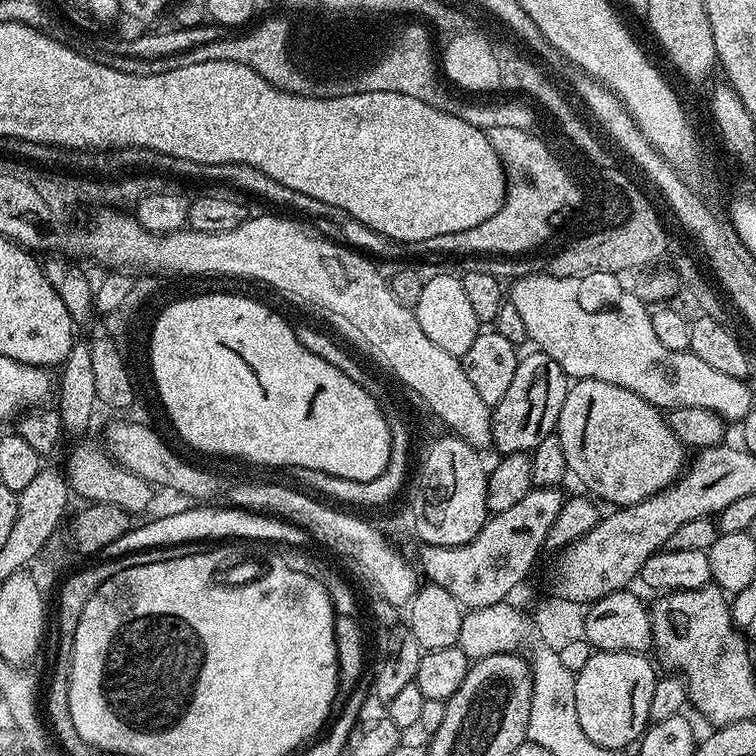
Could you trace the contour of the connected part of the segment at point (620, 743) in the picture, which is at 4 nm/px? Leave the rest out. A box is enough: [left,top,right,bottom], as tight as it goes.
[574,651,658,749]

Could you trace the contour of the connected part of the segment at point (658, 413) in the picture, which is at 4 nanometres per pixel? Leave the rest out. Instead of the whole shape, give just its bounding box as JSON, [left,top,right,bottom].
[556,379,686,506]

